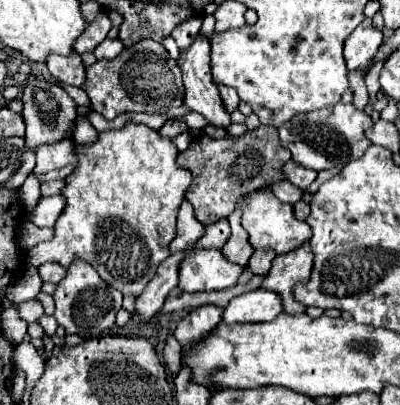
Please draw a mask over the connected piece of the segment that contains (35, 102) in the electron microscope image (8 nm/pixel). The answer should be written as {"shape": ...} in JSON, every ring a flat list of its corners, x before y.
{"shape":[[34,81,34,83,28,83,24,87,22,101,24,101,22,117,26,123,26,145,30,151,34,151,40,145,52,145,52,143,58,143,62,139,72,137,72,127,74,127,74,121,78,115,76,113,78,105,64,89,50,85,46,81]]}

